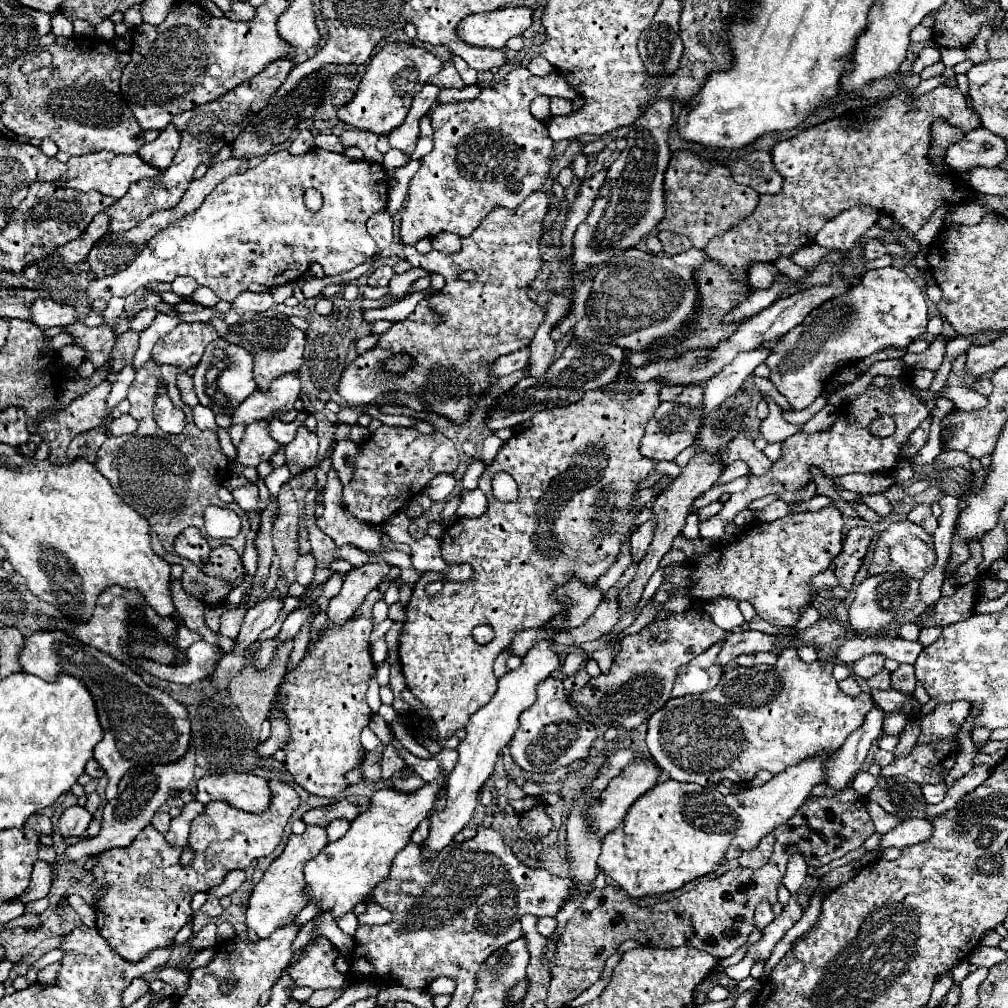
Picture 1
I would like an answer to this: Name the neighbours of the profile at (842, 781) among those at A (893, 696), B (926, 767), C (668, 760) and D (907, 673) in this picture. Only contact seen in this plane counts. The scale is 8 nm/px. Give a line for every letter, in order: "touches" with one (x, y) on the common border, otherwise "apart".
A: touches (879, 705)
B: apart
C: touches (855, 730)
D: apart

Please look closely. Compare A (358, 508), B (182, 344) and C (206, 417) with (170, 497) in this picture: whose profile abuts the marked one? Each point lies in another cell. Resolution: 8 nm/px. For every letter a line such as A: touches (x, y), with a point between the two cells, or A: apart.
A: apart
B: touches (167, 364)
C: touches (198, 426)

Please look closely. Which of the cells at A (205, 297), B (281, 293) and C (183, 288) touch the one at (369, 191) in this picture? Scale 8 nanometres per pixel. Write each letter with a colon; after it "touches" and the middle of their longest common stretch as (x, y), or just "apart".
A: touches (211, 290)
B: touches (280, 284)
C: touches (186, 275)

